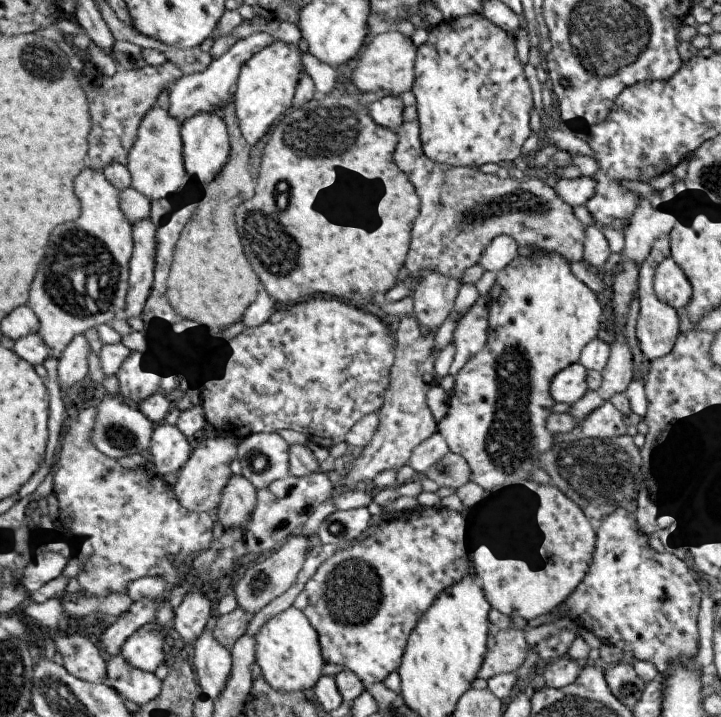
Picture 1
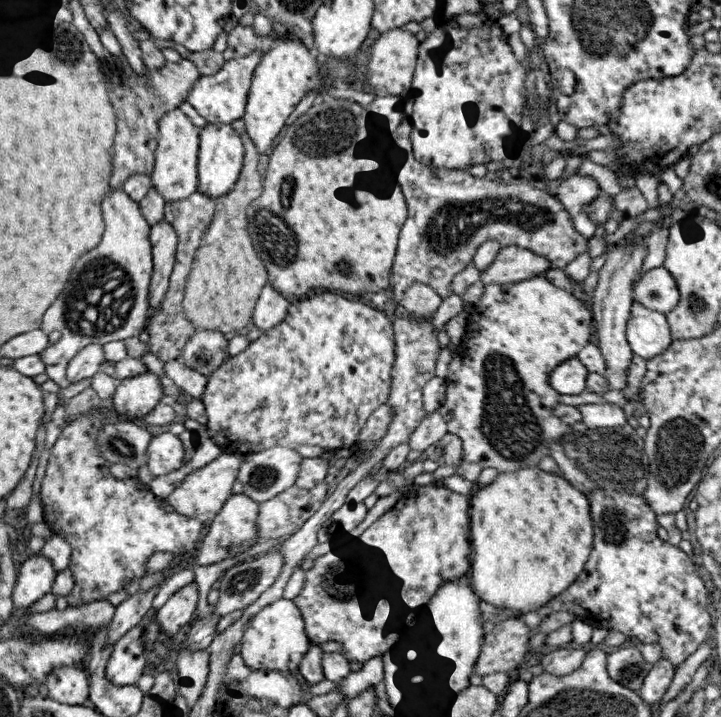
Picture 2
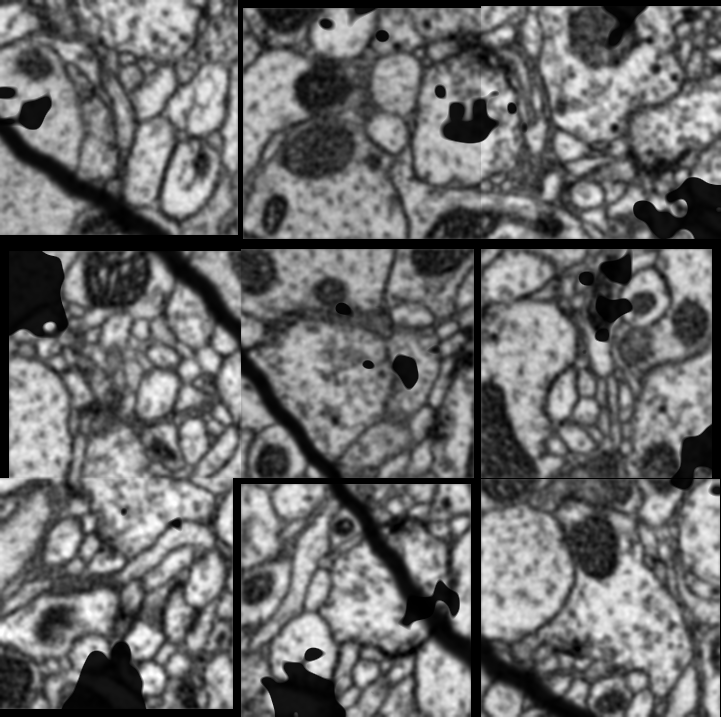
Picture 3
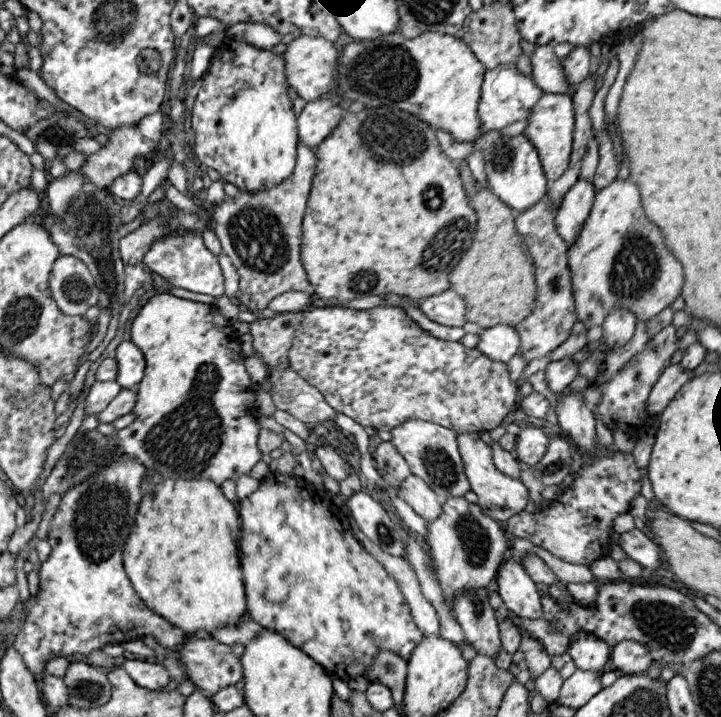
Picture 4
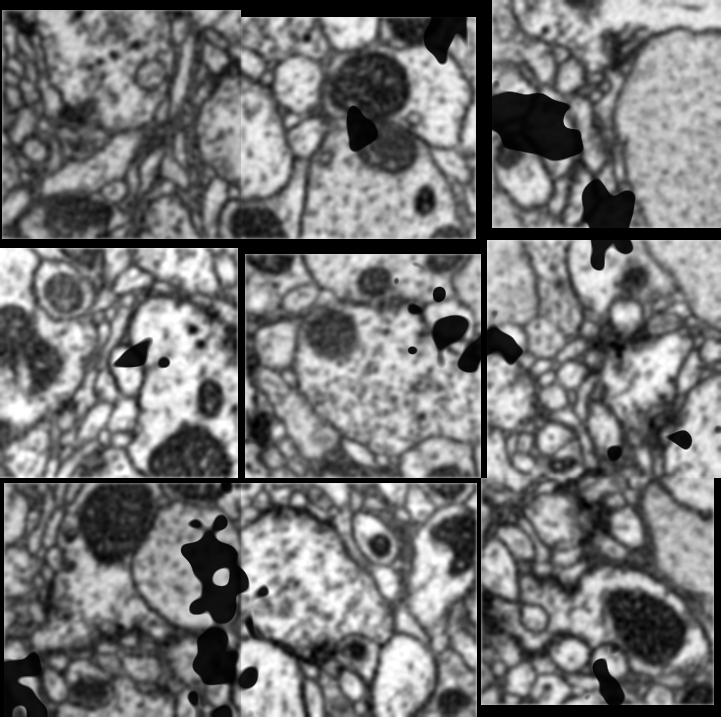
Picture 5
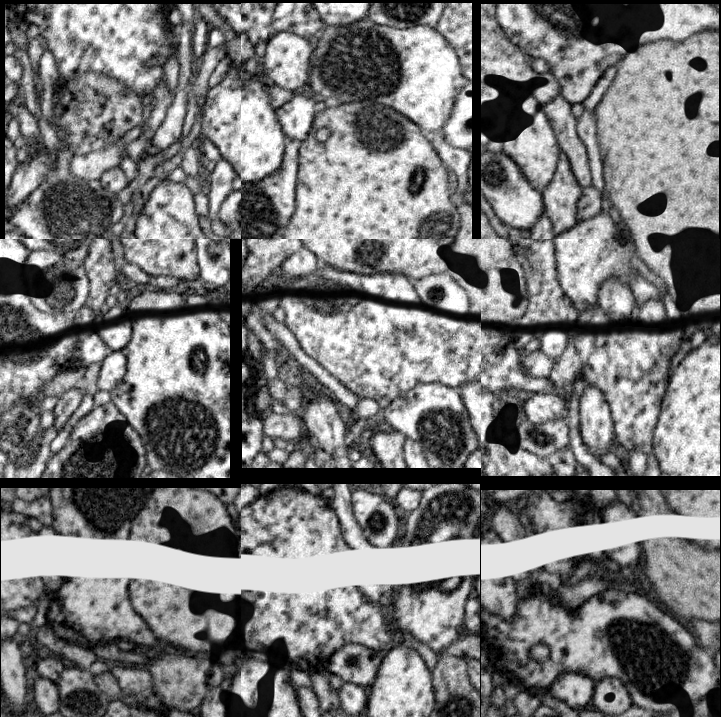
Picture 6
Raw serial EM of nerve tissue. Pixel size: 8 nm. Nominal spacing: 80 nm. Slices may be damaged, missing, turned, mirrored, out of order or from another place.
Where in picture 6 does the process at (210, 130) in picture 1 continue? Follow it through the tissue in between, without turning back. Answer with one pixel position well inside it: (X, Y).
(498, 177)

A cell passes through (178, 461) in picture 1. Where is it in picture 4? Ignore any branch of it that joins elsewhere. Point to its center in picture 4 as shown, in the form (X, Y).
(531, 445)

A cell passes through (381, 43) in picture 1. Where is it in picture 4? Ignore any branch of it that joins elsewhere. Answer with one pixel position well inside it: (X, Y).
(310, 62)

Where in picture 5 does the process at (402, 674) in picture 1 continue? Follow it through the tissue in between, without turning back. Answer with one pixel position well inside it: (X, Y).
(264, 685)

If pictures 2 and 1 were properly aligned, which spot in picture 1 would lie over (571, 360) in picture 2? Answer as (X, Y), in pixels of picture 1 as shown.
(578, 362)

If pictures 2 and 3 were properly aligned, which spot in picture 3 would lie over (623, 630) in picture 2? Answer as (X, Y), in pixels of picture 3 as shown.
(604, 660)

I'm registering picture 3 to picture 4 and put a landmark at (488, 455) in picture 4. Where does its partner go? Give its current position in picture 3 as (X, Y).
(240, 450)

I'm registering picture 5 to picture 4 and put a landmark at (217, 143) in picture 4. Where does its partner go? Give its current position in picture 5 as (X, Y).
(218, 149)

